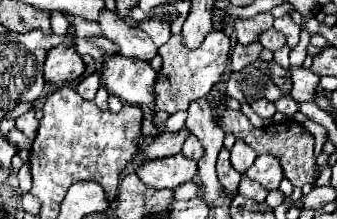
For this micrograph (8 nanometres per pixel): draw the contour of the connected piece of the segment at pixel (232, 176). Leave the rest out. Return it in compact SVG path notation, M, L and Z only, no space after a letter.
M221 150L219 158L217 158L217 176L221 186L225 188L225 192L235 192L241 180L241 174L237 170L233 170L231 162L229 162L229 150Z

